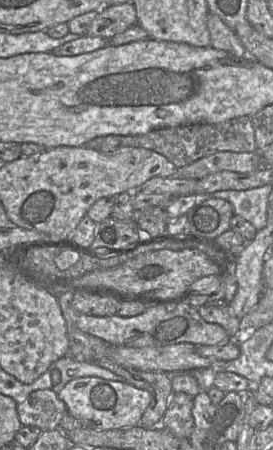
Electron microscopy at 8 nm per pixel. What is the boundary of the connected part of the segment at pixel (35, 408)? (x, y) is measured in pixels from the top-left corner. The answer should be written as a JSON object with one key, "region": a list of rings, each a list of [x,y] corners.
{"region":[[[50,389],[34,391],[23,402],[17,404],[17,414],[22,426],[37,427],[42,431],[58,428],[66,405]]]}

